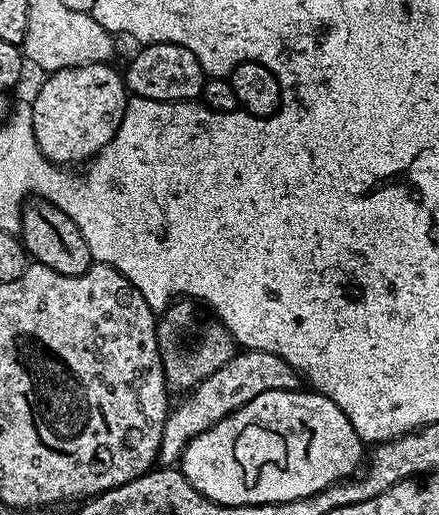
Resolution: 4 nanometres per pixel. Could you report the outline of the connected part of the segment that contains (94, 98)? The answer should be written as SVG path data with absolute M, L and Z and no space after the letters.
M109 63L85 64L72 66L59 72L51 72L46 81L38 88L38 97L29 105L32 110L32 130L36 134L38 148L53 164L59 166L78 166L97 156L98 151L120 130L120 122L124 118L124 110L128 99L128 89L123 73L110 68Z

